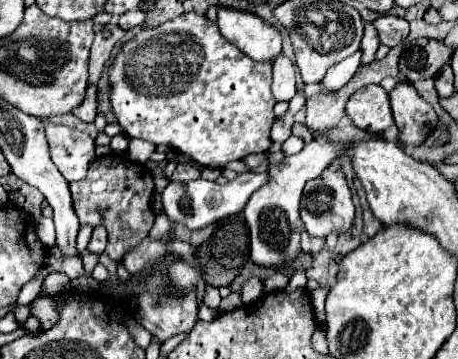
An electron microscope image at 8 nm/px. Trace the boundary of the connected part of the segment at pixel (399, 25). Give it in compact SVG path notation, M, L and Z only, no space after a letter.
M380 16L374 20L374 26L380 34L380 42L394 48L408 36L408 20L398 18L398 16Z

